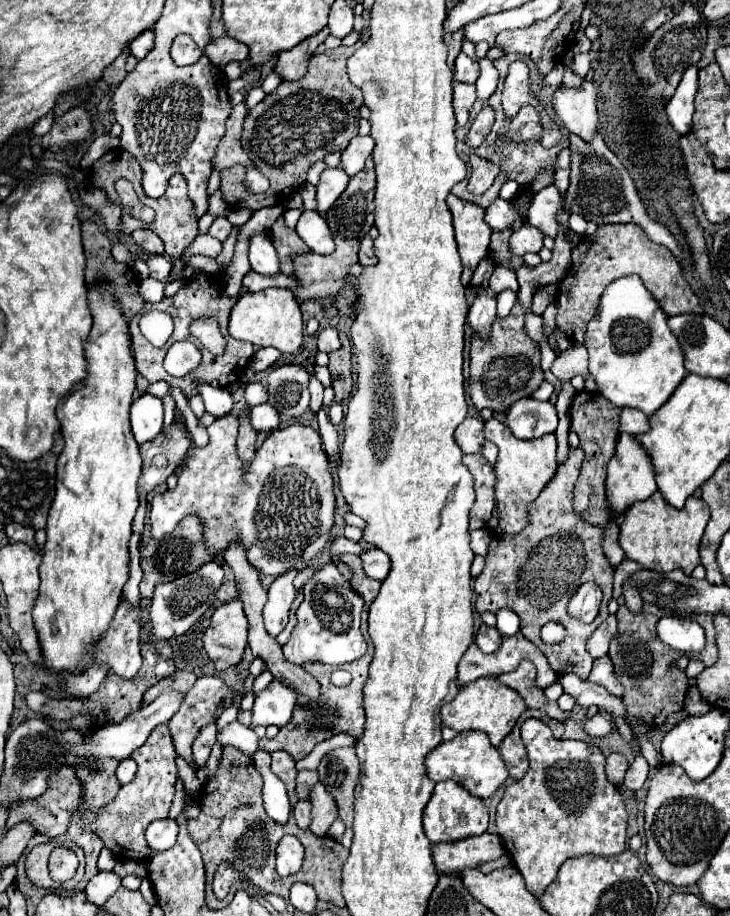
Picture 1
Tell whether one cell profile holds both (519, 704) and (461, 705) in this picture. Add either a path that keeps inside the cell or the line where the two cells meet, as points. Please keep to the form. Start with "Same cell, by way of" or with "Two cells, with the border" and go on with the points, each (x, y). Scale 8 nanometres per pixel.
Same cell, by way of (487, 710)

